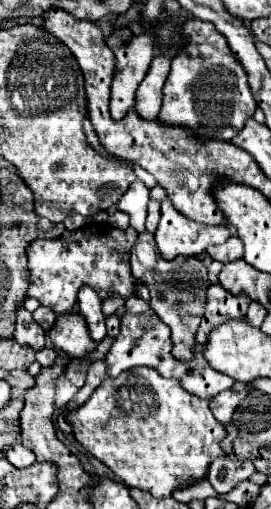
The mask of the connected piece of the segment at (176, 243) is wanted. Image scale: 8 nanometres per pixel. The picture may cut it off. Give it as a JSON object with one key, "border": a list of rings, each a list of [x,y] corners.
{"border":[[[169,199],[161,201],[161,221],[155,231],[155,241],[159,255],[163,259],[175,257],[199,257],[211,245],[225,243],[235,229],[231,225],[209,227],[183,217]]]}

